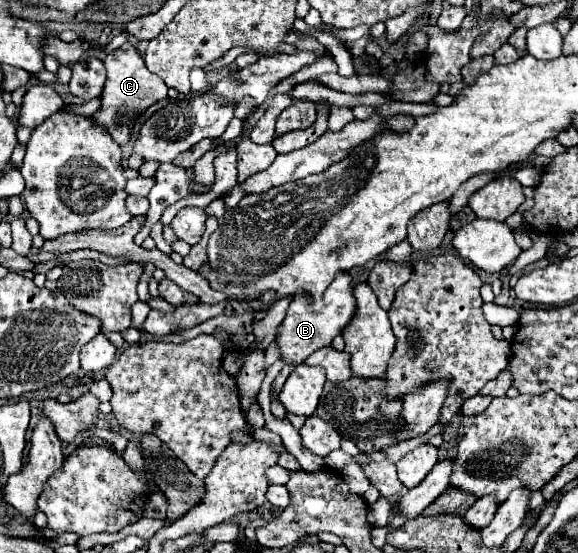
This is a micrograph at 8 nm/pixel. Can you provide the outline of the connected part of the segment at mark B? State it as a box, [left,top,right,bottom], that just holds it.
[276,272,356,364]

